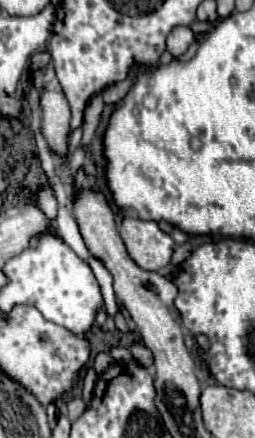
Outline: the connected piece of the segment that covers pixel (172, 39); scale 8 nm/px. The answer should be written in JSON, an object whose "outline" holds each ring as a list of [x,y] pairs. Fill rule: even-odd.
{"outline":[[[175,27],[167,37],[167,51],[173,57],[181,57],[193,41],[195,41],[195,33],[191,31],[191,27]]]}

